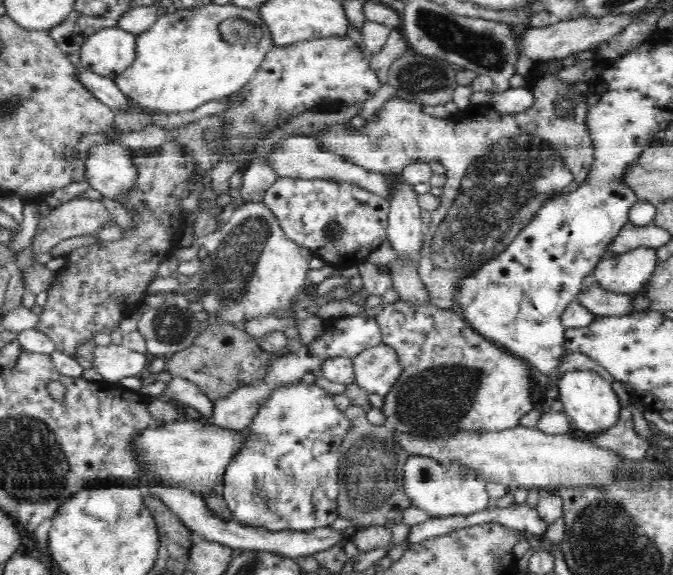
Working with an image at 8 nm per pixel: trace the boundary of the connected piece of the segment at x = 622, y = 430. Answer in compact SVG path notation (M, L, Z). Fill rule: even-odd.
M622 408L620 419L606 432L584 435L584 439L602 448L614 449L628 458L643 458L651 452L649 442L634 430L632 412L627 408Z

